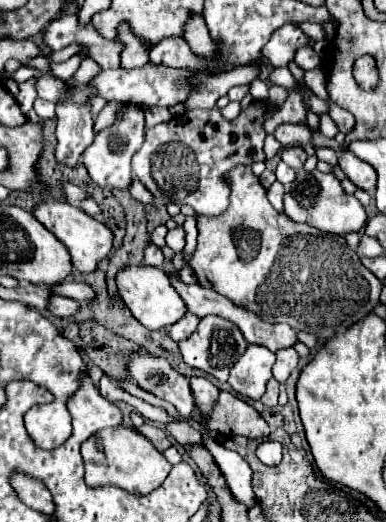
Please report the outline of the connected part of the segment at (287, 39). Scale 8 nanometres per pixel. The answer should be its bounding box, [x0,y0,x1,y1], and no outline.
[262,24,310,66]

